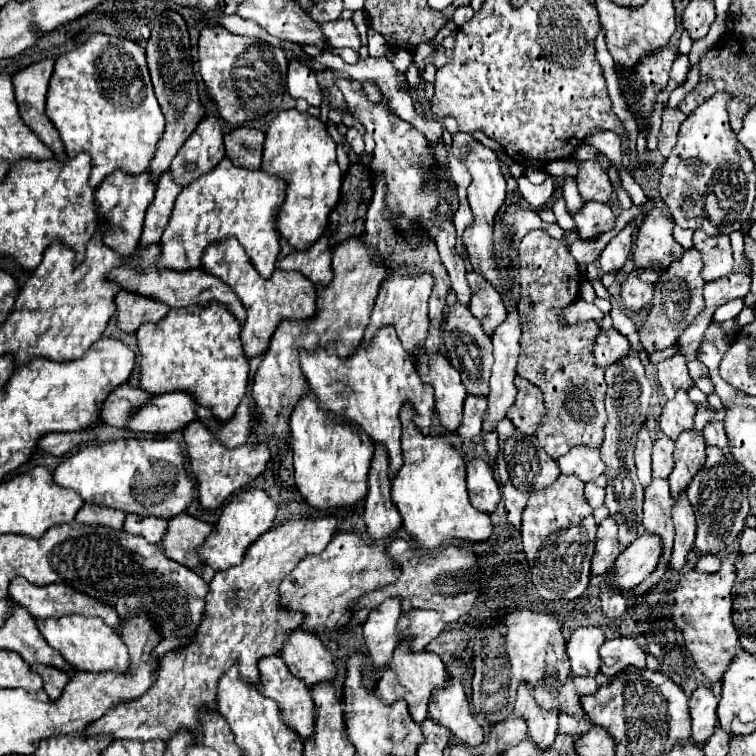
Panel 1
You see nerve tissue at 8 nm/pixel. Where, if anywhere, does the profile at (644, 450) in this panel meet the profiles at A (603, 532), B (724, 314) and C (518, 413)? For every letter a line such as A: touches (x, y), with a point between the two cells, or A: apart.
A: apart
B: apart
C: apart

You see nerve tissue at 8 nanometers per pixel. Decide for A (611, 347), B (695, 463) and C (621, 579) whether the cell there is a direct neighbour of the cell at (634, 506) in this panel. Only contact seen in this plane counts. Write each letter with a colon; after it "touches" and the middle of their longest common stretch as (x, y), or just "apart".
A: touches (616, 361)
B: apart
C: touches (633, 540)

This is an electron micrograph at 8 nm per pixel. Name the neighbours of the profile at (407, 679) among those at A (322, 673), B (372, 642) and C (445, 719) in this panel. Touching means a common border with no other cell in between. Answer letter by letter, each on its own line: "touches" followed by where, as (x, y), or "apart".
A: apart
B: touches (392, 655)
C: touches (432, 693)

